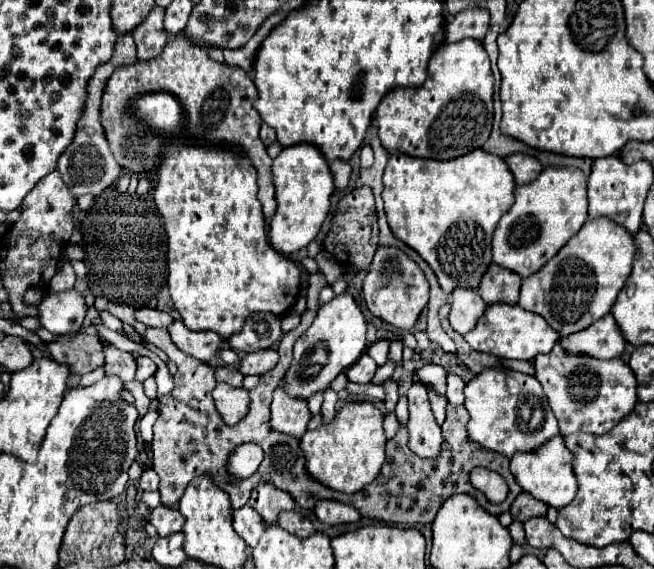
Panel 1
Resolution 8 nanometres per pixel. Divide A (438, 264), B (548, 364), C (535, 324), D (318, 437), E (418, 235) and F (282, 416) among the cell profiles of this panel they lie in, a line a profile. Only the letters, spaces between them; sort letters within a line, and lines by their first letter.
A E
B
C
D
F

